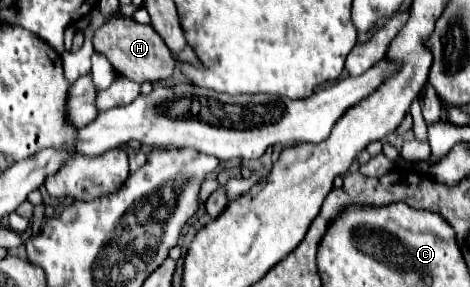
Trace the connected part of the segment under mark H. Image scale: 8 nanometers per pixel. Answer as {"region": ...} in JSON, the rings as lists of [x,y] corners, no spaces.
{"region":[[[124,16],[110,20],[100,30],[96,30],[92,42],[94,42],[94,50],[104,54],[110,60],[116,74],[126,76],[138,84],[166,80],[172,76],[174,66],[176,66],[174,54],[170,52],[170,48],[164,44],[160,34],[156,34],[156,30],[152,26],[136,24]]]}

